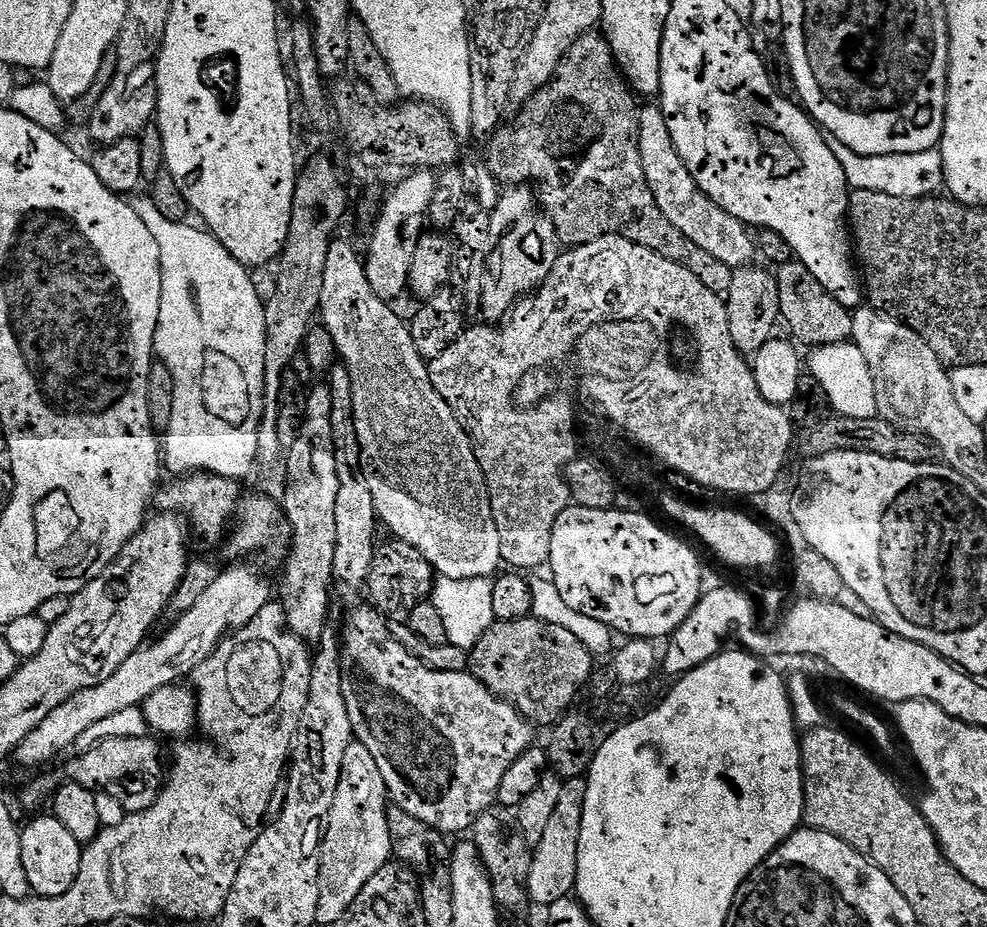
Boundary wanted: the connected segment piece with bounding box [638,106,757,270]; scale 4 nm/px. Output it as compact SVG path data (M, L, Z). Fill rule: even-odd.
M659 106L641 107L639 114L638 152L642 154L642 170L646 174L650 194L654 194L654 202L658 202L658 210L666 214L674 230L686 234L694 246L706 250L706 254L718 258L718 262L726 262L726 266L734 270L749 267L757 259L756 242L749 225L734 218L734 214L726 214L718 202L700 191L694 182L694 174L686 170L686 162L682 162L674 146L674 138L670 138L670 126L666 126L664 111Z

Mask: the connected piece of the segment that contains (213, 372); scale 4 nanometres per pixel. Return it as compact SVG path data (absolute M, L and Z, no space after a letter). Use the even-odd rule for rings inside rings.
M144 194L140 201L135 201L134 207L138 218L146 222L146 230L154 234L154 242L158 242L158 254L162 262L162 298L158 310L158 326L156 327L155 355L159 363L164 364L174 374L174 414L170 418L170 426L162 436L162 464L165 469L172 471L173 477L179 478L198 472L213 472L216 476L224 476L228 480L243 481L243 476L249 475L254 464L256 450L256 432L260 429L260 420L264 416L264 371L266 370L266 314L264 313L265 301L260 300L260 292L252 281L253 273L240 264L222 246L211 232L203 227L191 228L191 223L165 218L154 206L151 195Z

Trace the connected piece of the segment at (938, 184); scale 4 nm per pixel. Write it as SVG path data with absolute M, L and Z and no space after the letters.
M832 140L831 146L834 158L838 158L838 162L842 162L842 170L846 170L849 189L874 190L878 194L894 194L894 198L922 198L935 196L945 187L944 163L939 147L922 150L918 154L863 156L837 140Z

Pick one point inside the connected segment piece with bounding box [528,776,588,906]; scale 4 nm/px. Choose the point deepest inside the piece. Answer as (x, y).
(554, 870)

